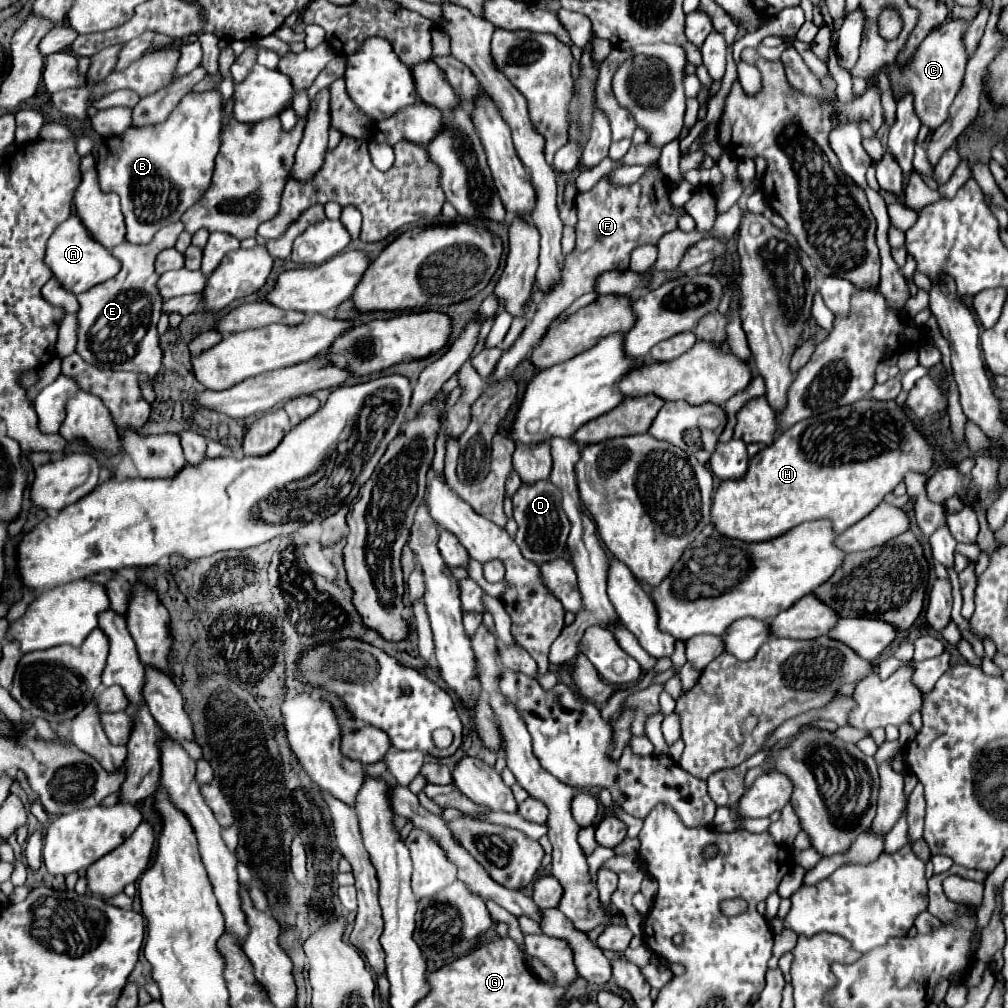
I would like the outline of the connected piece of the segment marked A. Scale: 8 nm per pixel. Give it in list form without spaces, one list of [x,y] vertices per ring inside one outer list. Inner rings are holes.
[[[71,215],[51,235],[51,239],[47,243],[45,265],[51,269],[53,277],[59,281],[59,285],[75,295],[85,293],[91,287],[95,287],[95,285],[99,285],[99,283],[103,283],[119,273],[119,261],[109,251],[105,251],[105,247],[101,247],[99,243],[95,243],[91,239],[91,235],[81,225],[77,215]]]

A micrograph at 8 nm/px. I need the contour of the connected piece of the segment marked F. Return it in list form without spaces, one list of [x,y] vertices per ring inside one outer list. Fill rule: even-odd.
[[[651,165],[649,171],[633,185],[615,185],[607,177],[603,177],[591,191],[577,193],[577,245],[575,251],[565,257],[561,287],[555,287],[545,297],[541,297],[533,321],[527,325],[527,329],[521,333],[515,345],[501,355],[491,379],[503,379],[503,375],[509,375],[525,359],[529,349],[545,335],[547,327],[555,321],[555,317],[559,317],[577,297],[593,291],[597,275],[611,269],[629,269],[633,249],[641,245],[657,245],[665,233],[675,231],[679,227],[677,221],[681,215],[685,215],[685,209],[673,207],[669,203],[671,189],[667,185],[669,183],[659,171],[659,165]]]

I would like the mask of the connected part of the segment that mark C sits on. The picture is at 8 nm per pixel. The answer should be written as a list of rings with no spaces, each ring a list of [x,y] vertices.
[[[949,19],[943,25],[939,25],[935,31],[931,31],[923,43],[917,47],[913,61],[905,69],[897,69],[897,65],[891,67],[891,87],[895,93],[895,99],[903,95],[903,91],[913,91],[915,95],[915,111],[923,125],[929,129],[937,129],[949,115],[949,107],[961,87],[963,75],[965,75],[965,63],[967,63],[967,51],[963,45],[967,21],[963,19]]]

